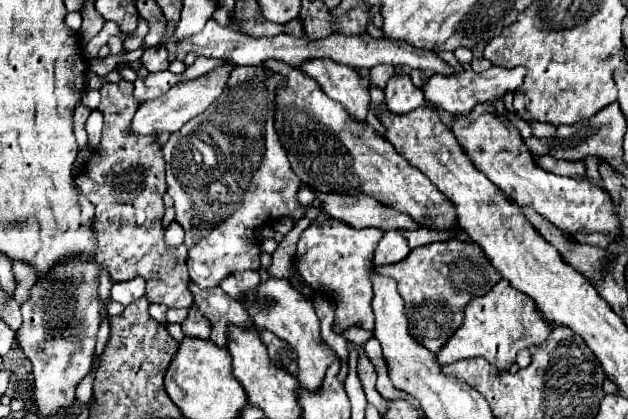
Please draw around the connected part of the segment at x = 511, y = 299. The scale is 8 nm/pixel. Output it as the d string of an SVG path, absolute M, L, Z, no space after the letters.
M500 279L486 295L474 299L474 303L466 307L466 319L462 321L462 327L458 327L458 331L450 337L450 343L438 351L436 361L446 365L460 359L484 357L494 367L506 369L510 363L514 363L520 349L540 345L548 337L548 331L550 329L538 313L536 303L528 295L512 289L506 279Z

